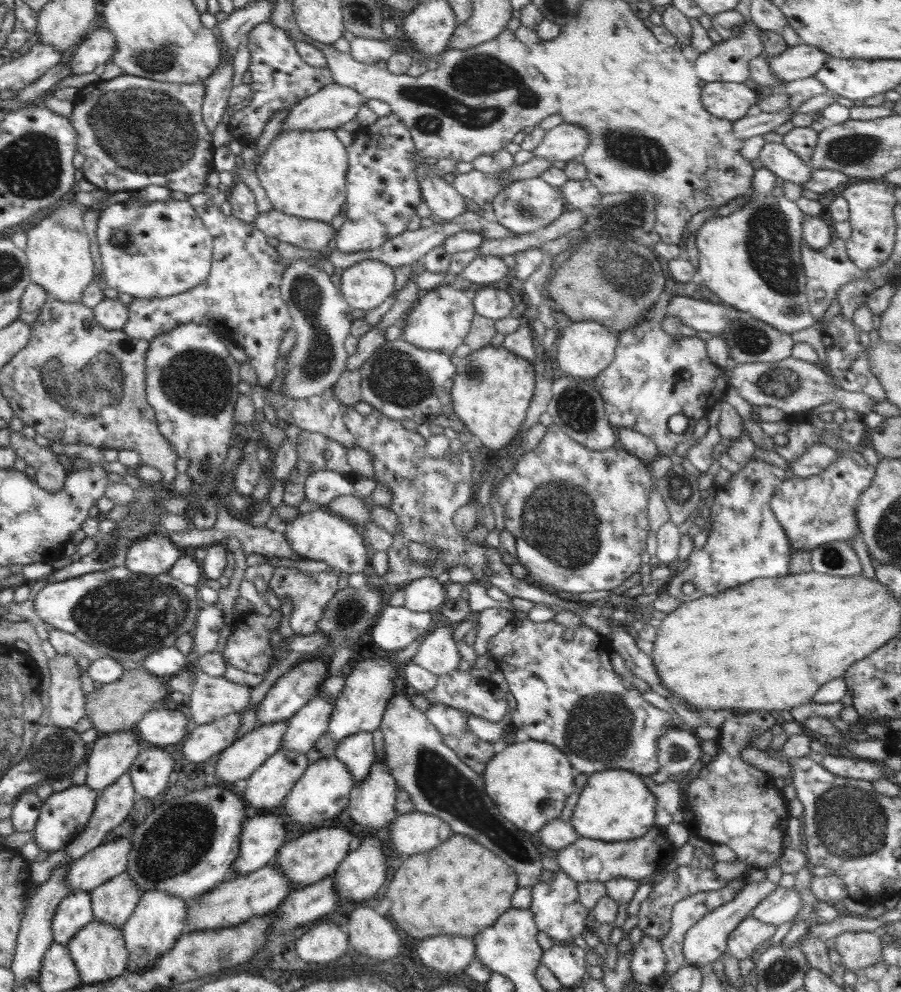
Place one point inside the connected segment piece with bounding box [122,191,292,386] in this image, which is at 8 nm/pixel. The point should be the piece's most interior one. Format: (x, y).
(240, 299)

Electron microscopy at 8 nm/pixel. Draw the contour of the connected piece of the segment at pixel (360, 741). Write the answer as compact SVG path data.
M358 732L358 734L346 736L336 747L336 758L346 766L355 784L370 774L370 768L375 762L372 733Z

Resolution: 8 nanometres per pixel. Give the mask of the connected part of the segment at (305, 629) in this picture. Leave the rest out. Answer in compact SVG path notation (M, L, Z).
M278 566L274 568L272 578L268 584L269 588L277 595L281 601L285 597L290 597L294 604L290 614L290 626L296 635L308 636L318 631L318 622L324 616L324 610L328 602L338 592L338 577L332 574L332 571L317 572L300 572L294 567Z

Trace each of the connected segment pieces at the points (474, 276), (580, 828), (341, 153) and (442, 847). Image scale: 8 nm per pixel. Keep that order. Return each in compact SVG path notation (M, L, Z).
M477 255L460 273L468 282L474 284L492 284L507 276L510 268L496 256Z
M622 769L591 774L572 812L570 824L580 837L616 842L644 836L653 827L657 800L639 775Z
M334 130L279 132L254 170L274 210L330 223L345 210L348 155Z
M453 833L446 841L438 845L430 852L410 856L404 860L404 864L396 870L392 876L386 898L392 902L390 916L398 922L398 926L408 932L414 938L430 938L430 936L440 936L440 934L450 934L450 936L466 936L473 938L480 930L492 926L496 918L510 908L510 900L514 890L519 887L516 884L516 874L510 866L506 866L498 856L494 856L490 850L482 848L478 842L470 840L468 836Z

